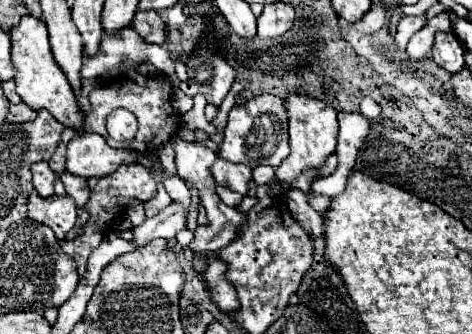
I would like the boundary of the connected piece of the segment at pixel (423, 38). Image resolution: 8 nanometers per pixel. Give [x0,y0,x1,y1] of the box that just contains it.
[407,25,435,61]

